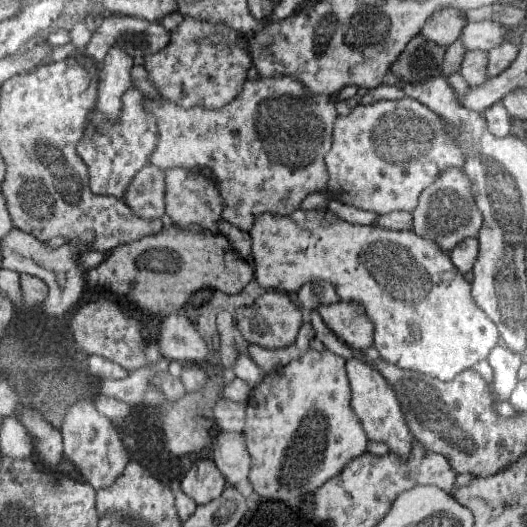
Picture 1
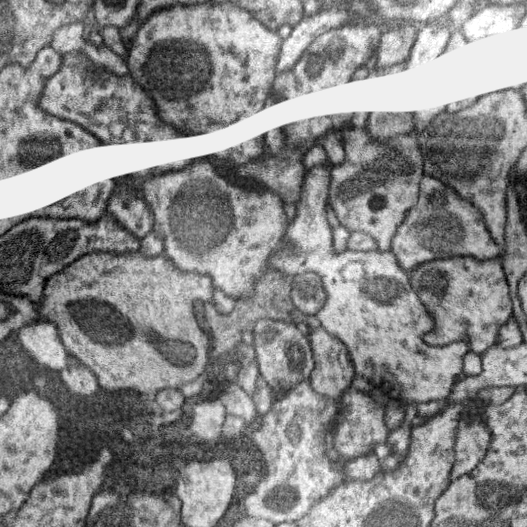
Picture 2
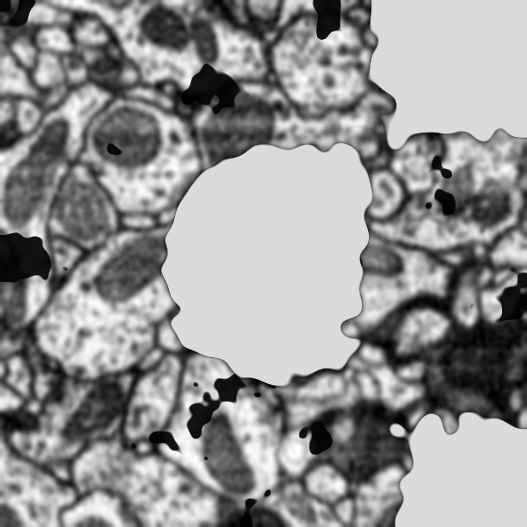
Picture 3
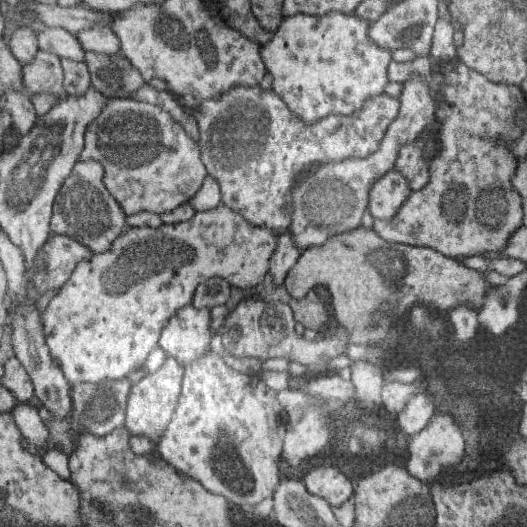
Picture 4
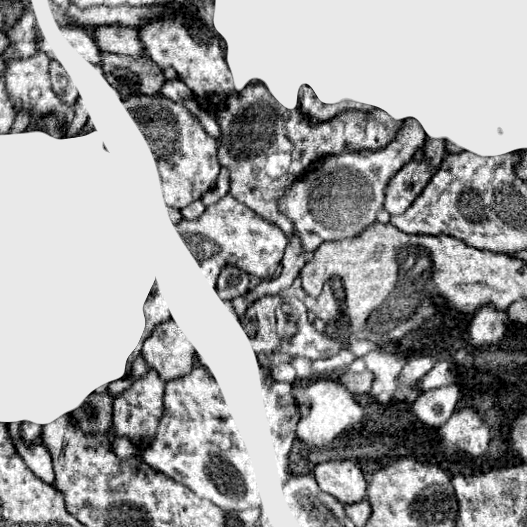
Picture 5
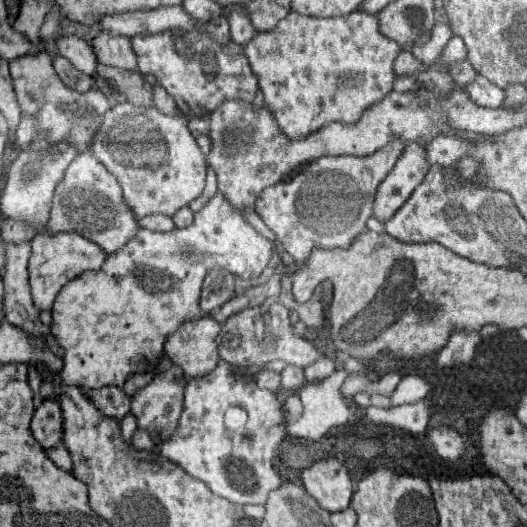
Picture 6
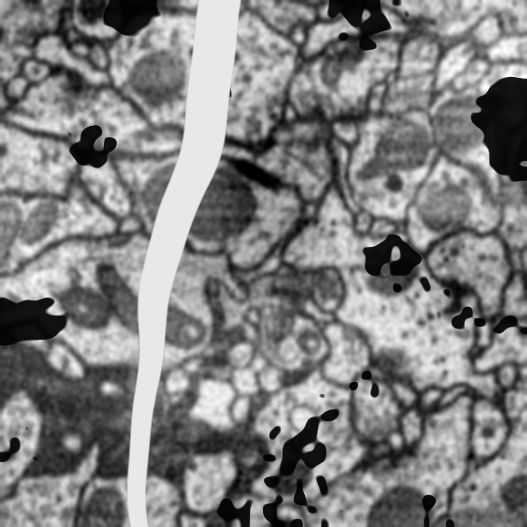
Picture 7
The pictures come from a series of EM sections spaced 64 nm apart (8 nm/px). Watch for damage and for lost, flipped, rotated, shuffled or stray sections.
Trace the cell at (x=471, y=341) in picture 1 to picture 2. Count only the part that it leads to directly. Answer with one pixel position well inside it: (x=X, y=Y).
(x=374, y=313)

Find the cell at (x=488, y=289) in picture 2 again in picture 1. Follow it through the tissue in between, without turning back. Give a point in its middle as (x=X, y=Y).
(x=462, y=256)

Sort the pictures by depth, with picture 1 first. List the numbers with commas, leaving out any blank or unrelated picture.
1, 3, 4, 5, 6, 7, 2

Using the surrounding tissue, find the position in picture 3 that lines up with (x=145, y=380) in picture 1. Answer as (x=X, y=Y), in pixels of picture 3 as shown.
(x=381, y=380)

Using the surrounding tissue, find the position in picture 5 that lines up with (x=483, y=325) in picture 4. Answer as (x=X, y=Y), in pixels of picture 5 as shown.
(x=511, y=313)

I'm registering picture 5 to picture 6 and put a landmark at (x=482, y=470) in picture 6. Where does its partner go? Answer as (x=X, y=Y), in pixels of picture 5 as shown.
(x=506, y=460)

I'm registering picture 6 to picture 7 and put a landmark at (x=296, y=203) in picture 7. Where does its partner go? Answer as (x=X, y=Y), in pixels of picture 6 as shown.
(x=256, y=200)

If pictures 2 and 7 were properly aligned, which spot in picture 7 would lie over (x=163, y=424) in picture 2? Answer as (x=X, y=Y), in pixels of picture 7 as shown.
(x=169, y=407)

